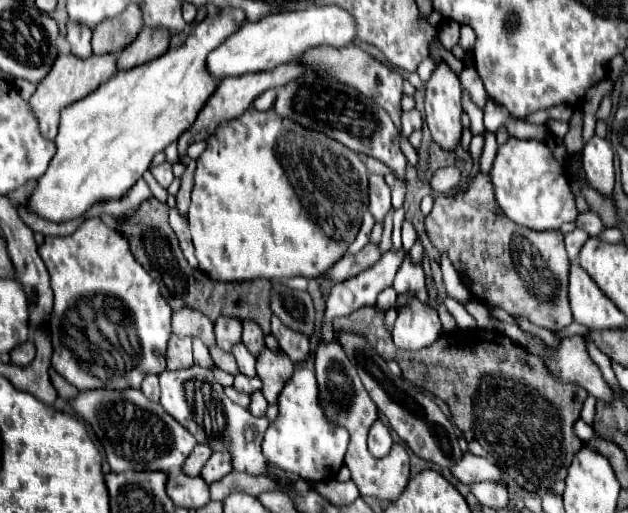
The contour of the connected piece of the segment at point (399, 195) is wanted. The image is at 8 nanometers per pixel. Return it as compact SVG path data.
M392 172L386 175L384 179L387 185L391 188L392 206L395 209L402 207L407 193L405 181L395 178Z

